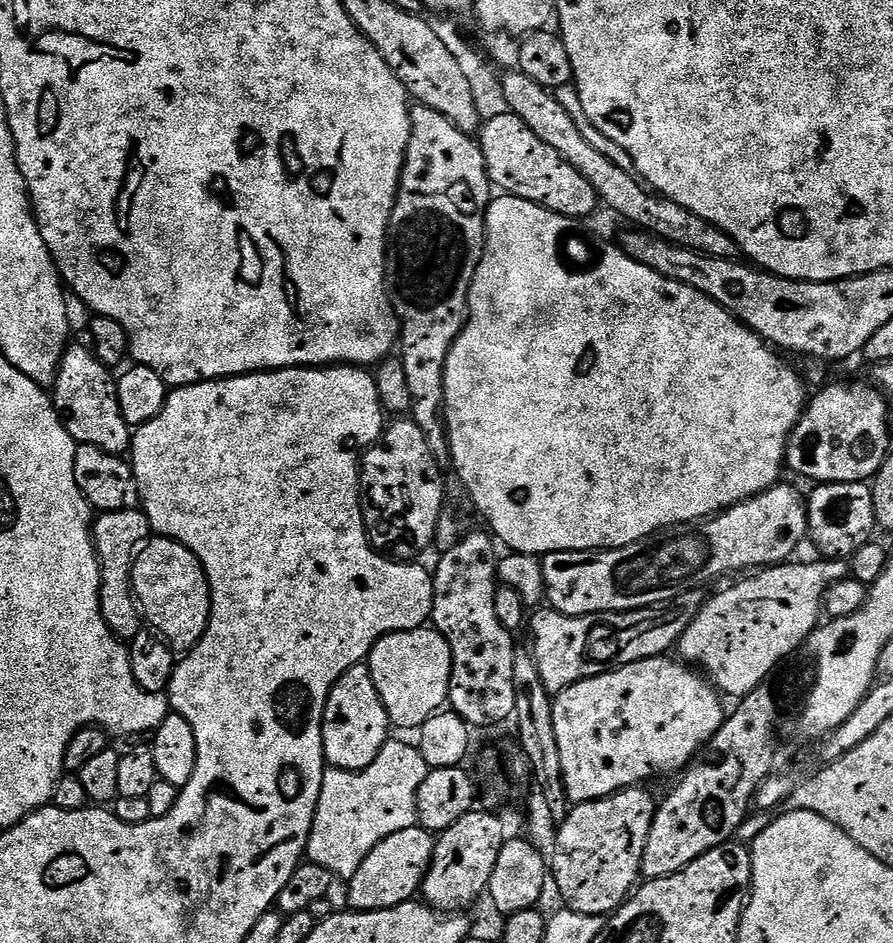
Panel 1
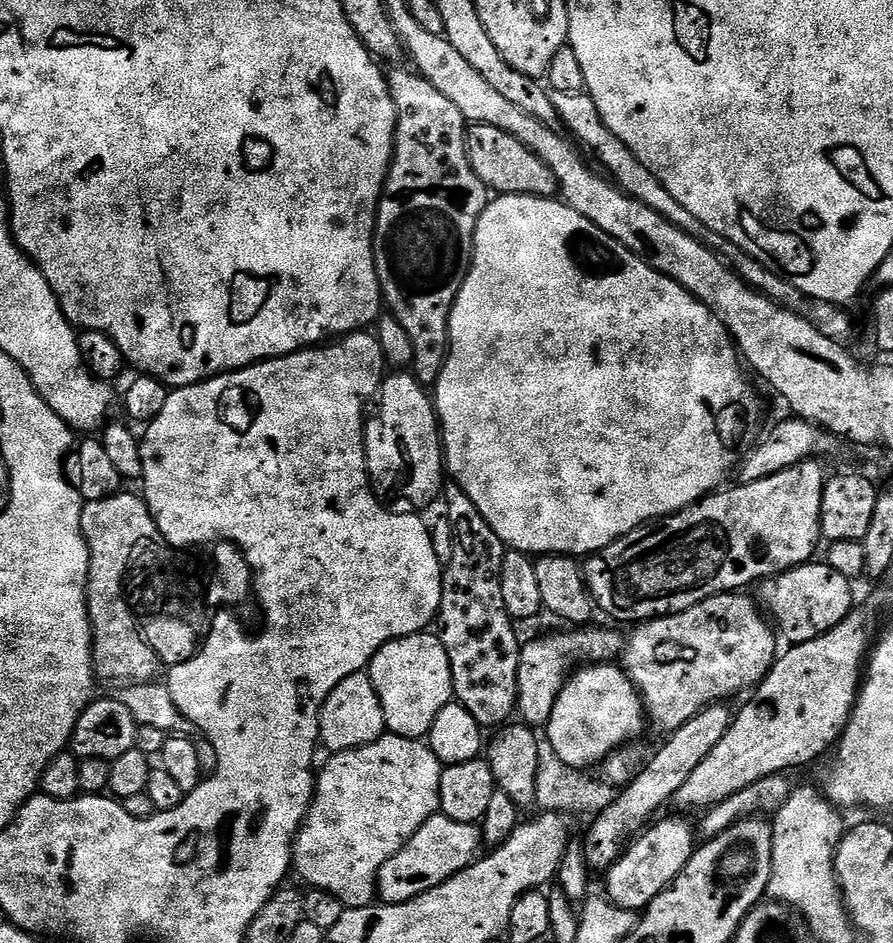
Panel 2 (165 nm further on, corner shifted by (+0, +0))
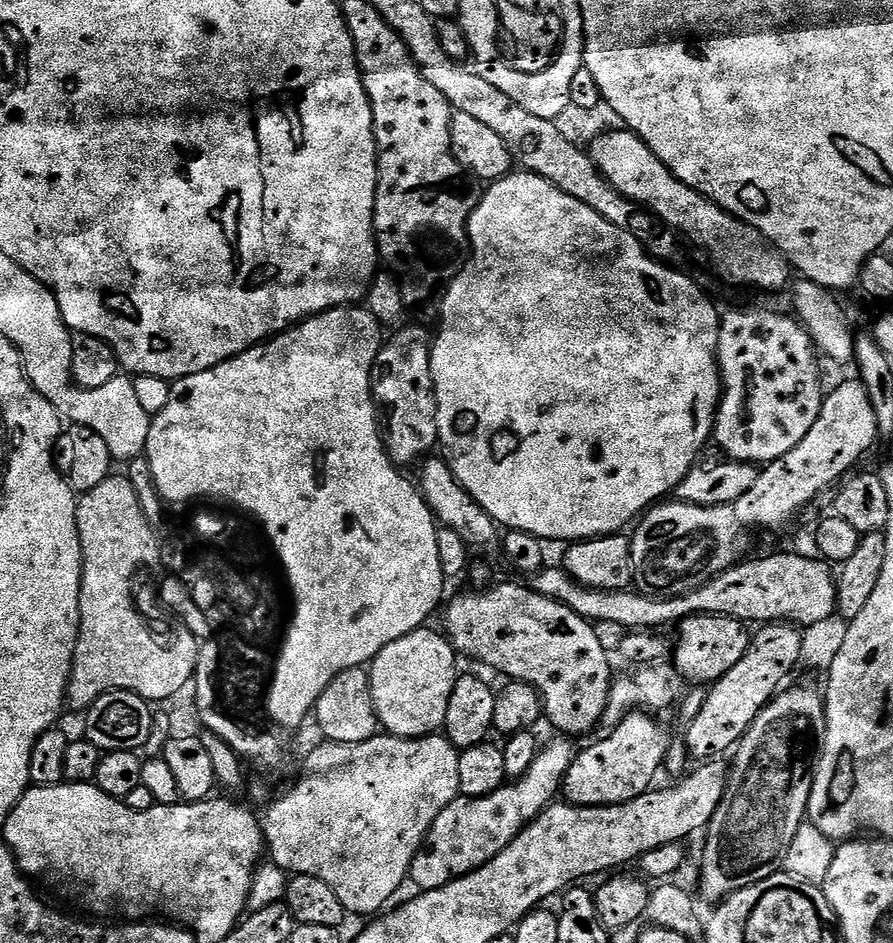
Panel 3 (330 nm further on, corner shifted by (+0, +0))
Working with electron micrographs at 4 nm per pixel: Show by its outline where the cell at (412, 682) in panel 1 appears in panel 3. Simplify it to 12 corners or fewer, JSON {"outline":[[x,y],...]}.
{"outline":[[425,626],[370,661],[387,735],[443,729],[458,653]]}

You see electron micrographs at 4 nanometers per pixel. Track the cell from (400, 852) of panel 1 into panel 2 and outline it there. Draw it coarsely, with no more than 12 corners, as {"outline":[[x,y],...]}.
{"outline":[[431,816],[378,870],[377,897],[410,902],[470,867],[480,824]]}

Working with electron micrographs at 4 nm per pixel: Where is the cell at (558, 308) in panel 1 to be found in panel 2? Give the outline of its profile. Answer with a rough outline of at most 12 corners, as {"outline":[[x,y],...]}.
{"outline":[[556,198],[476,224],[434,385],[501,542],[712,495],[764,408],[701,300]]}

